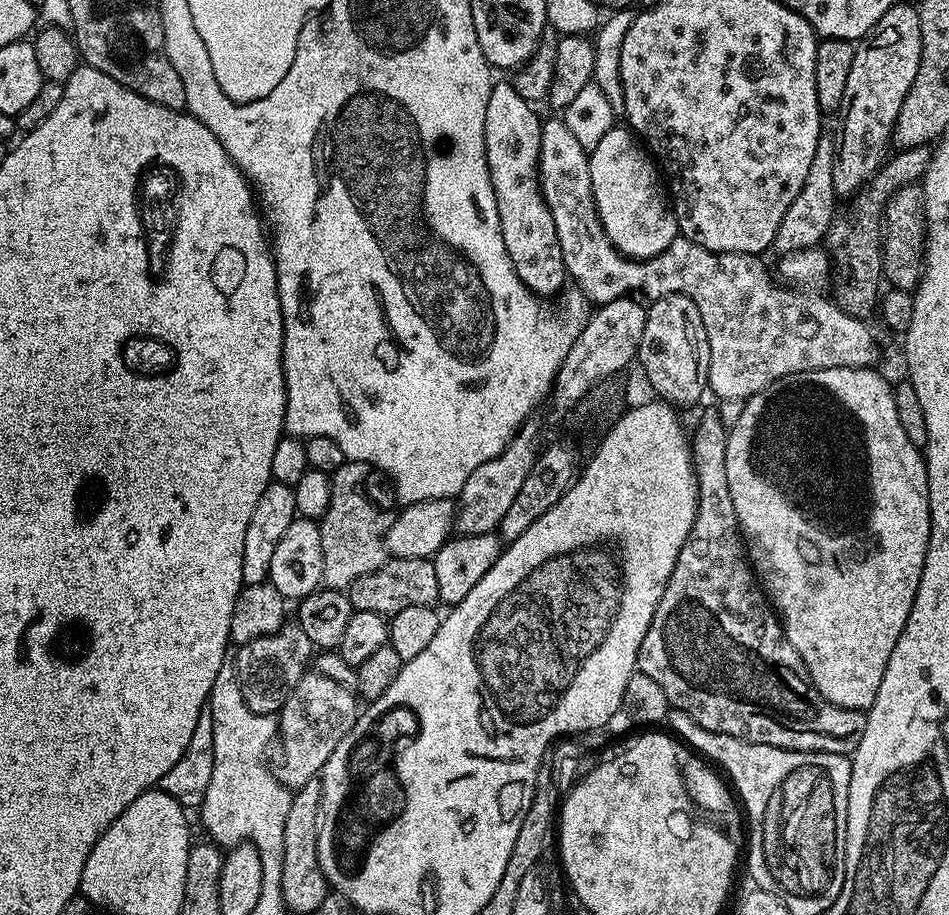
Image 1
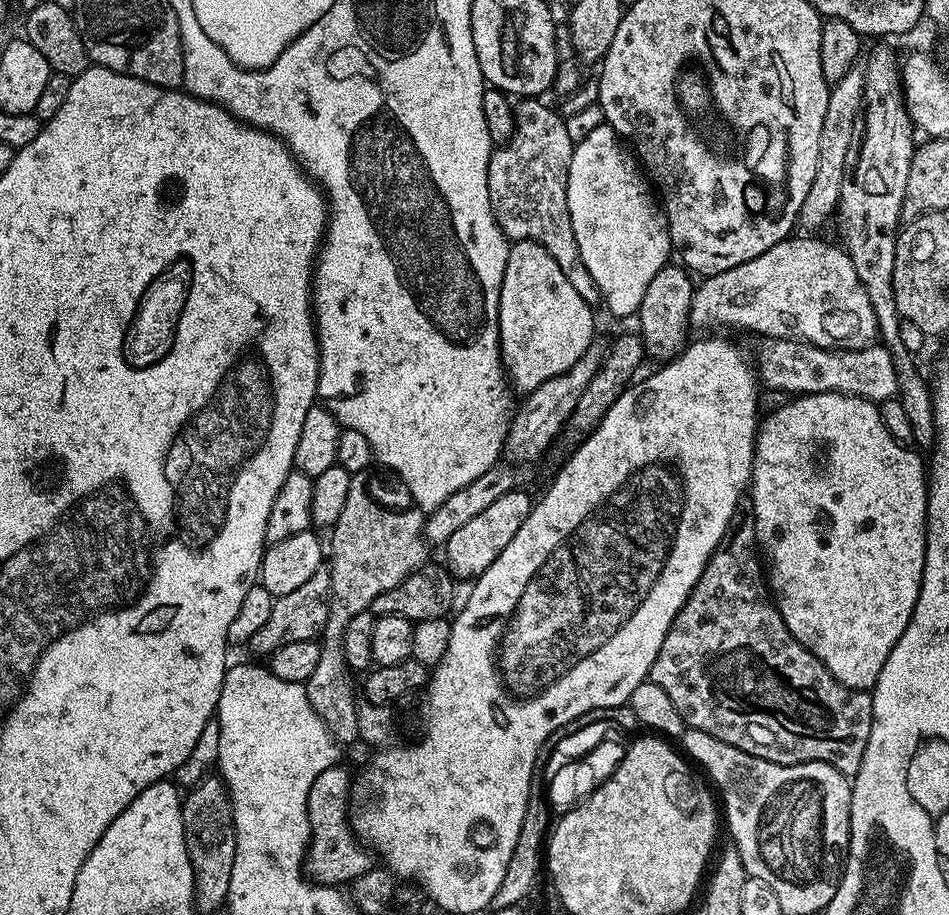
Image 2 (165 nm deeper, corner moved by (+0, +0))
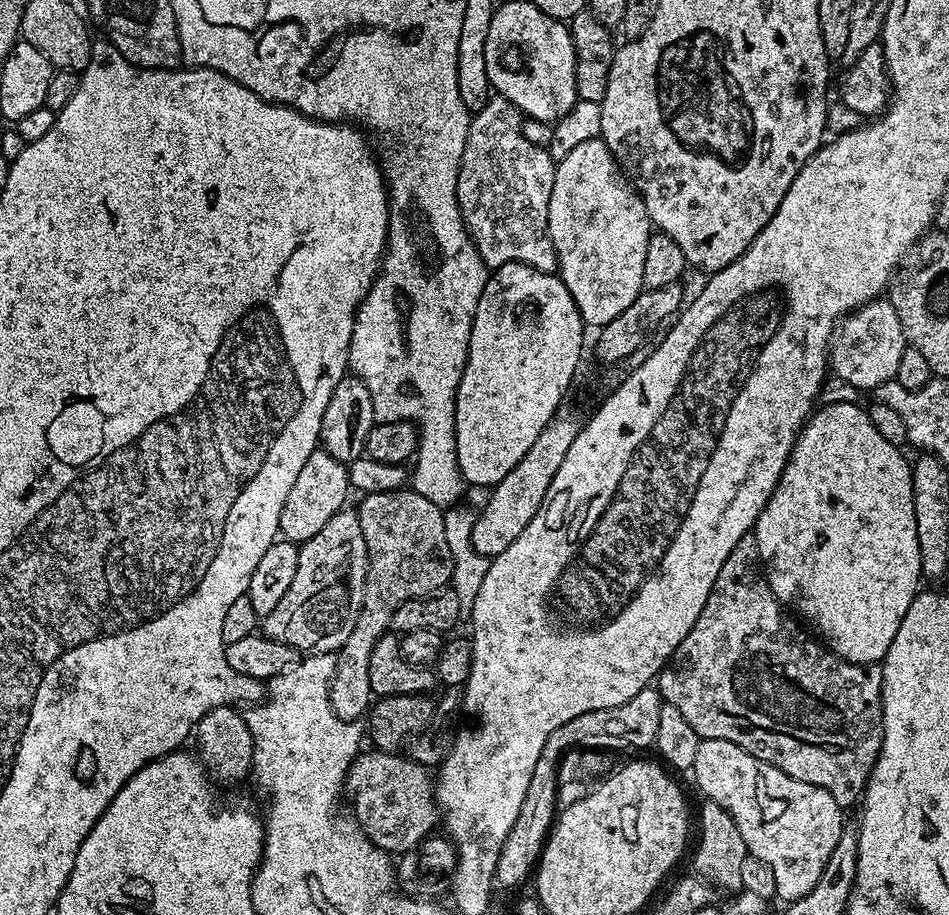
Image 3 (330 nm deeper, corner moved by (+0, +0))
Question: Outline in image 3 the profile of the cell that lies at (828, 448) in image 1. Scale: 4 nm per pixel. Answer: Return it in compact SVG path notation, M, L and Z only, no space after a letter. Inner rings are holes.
M828 404L825 408L817 407L801 428L796 445L792 447L792 453L789 454L786 466L778 478L778 486L774 486L774 494L770 494L766 506L756 520L754 535L771 592L781 604L791 611L800 612L808 623L820 629L819 635L828 650L851 664L867 666L883 661L884 655L890 650L890 642L894 642L894 634L898 634L898 626L902 626L902 618L906 618L906 610L910 610L910 602L914 602L917 592L922 588L918 522L914 522L912 464L904 454L901 449L886 442L886 438L882 438L878 430L874 430L874 425L870 423L863 407L859 408L856 404Z

